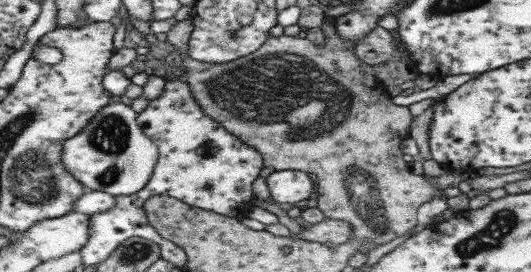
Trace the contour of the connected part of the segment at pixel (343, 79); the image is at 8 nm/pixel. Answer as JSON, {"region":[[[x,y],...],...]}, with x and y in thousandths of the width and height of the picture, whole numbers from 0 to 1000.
{"region":[[[614,63],[610,81],[610,118],[618,154],[606,169],[597,165],[574,140],[561,132],[524,132],[512,136],[490,173],[486,188],[473,202],[450,213],[435,232],[399,235],[380,228],[362,213],[356,195],[358,118],[367,107],[367,81],[362,66],[347,70],[331,81],[315,121],[316,162],[324,162],[339,191],[347,195],[347,246],[352,265],[348,287],[360,309],[360,327],[369,368],[375,368],[384,412],[397,426],[405,445],[412,445],[422,471],[427,471],[435,489],[448,496],[460,522],[486,548],[499,581],[499,614],[512,614],[520,629],[529,625],[567,625],[573,632],[588,632],[597,647],[597,706],[599,761],[618,805],[653,809],[663,827],[667,868],[663,882],[682,886],[685,912],[682,930],[691,934],[716,901],[738,890],[742,875],[761,868],[778,838],[787,831],[787,772],[798,743],[810,743],[814,728],[829,728],[834,717],[834,699],[825,699],[795,643],[778,640],[772,625],[770,599],[761,588],[761,551],[757,551],[757,522],[770,504],[768,478],[772,456],[780,449],[780,423],[774,401],[763,390],[750,390],[738,379],[738,357],[723,346],[712,316],[706,316],[708,272],[704,272],[704,239],[695,239],[691,228],[678,221],[678,210],[669,202],[669,162],[663,154],[648,154],[637,125],[633,66]]]}

